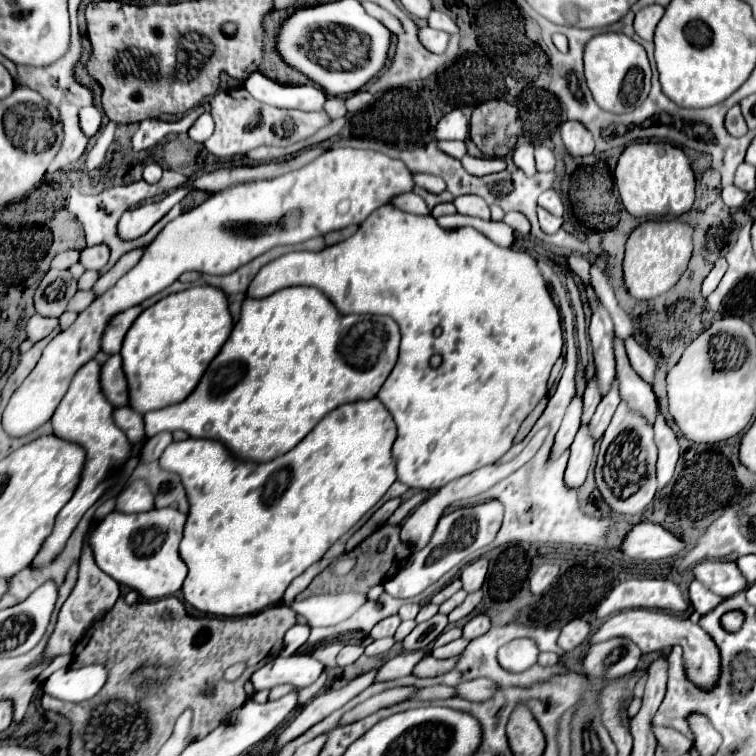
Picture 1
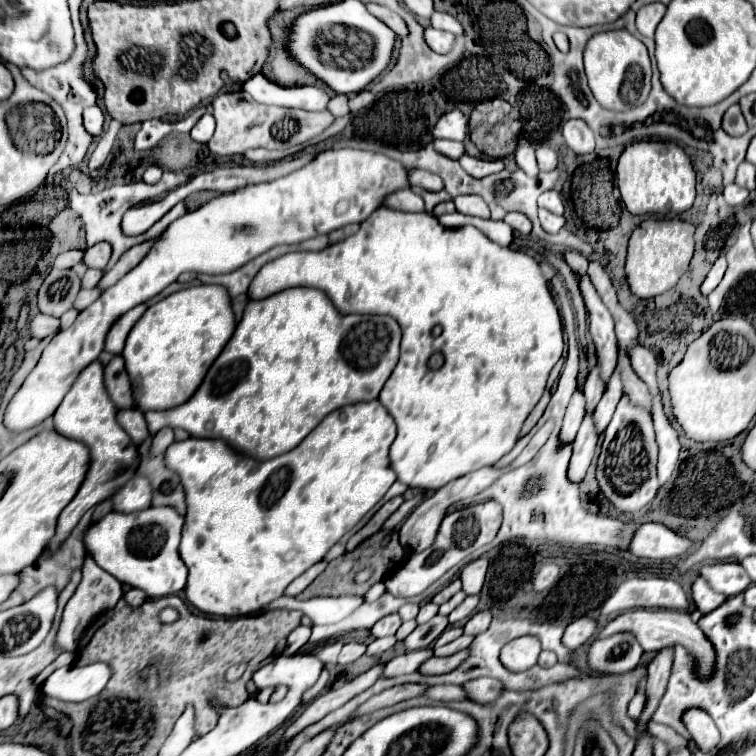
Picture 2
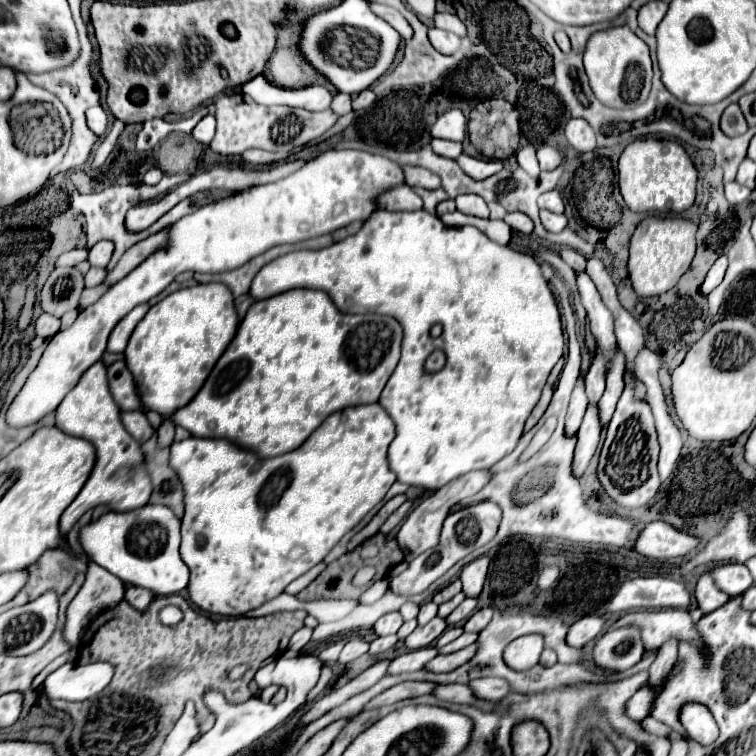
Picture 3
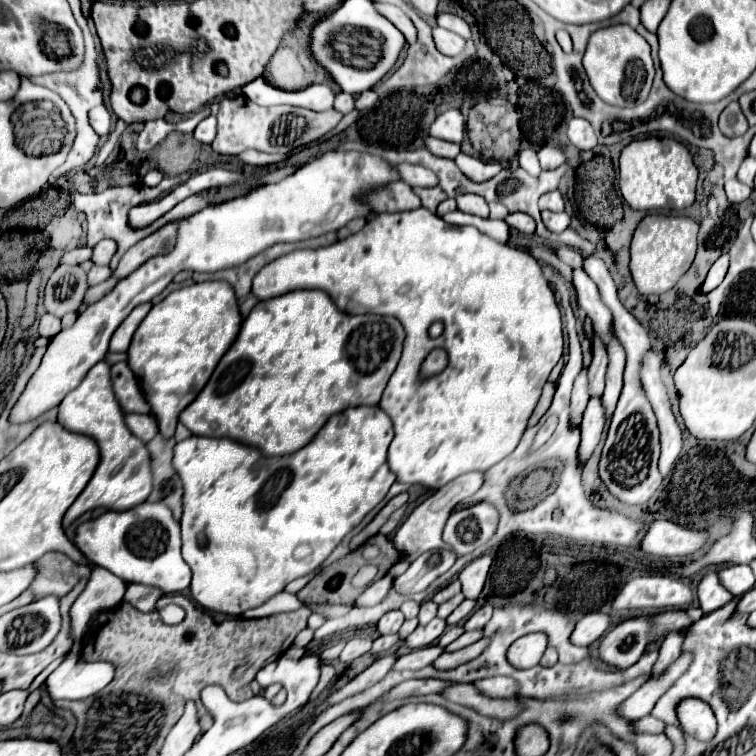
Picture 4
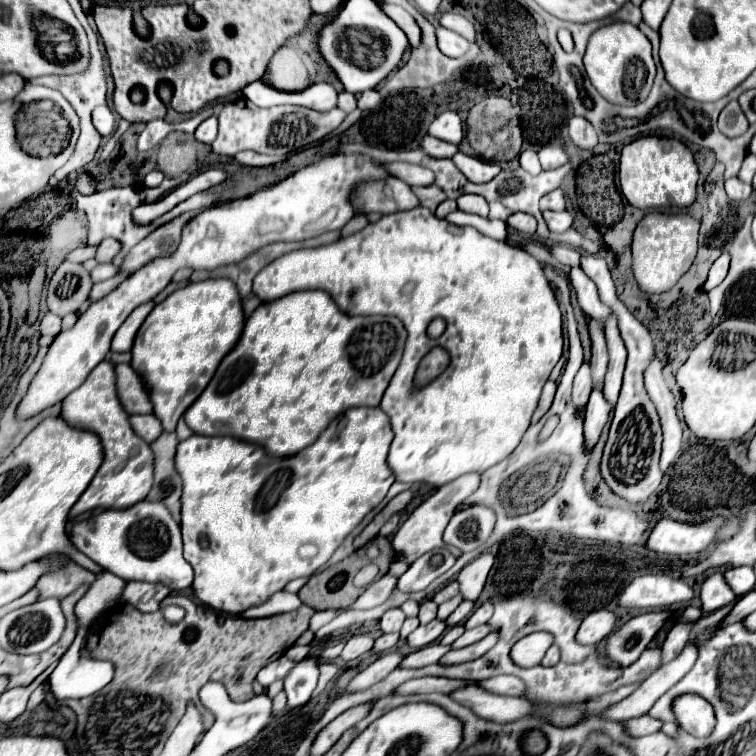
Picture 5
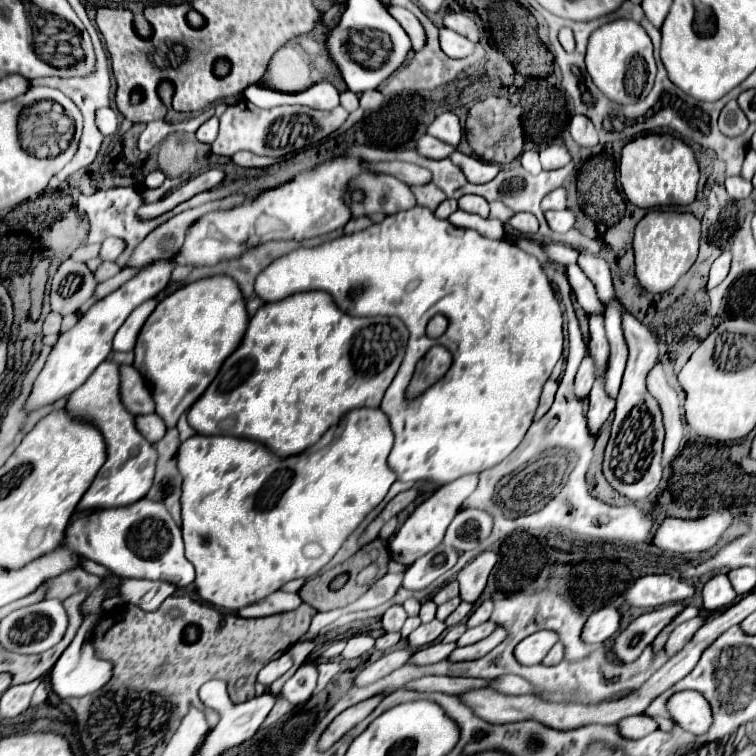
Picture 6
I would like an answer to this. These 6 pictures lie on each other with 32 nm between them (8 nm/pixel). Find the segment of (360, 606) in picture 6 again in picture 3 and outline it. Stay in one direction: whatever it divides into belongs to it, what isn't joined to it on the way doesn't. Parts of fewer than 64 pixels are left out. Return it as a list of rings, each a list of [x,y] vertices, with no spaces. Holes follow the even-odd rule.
[[[382,578],[382,580],[376,580],[360,598],[360,604],[374,604],[376,600],[380,600],[386,592],[388,592],[388,582],[390,578]]]

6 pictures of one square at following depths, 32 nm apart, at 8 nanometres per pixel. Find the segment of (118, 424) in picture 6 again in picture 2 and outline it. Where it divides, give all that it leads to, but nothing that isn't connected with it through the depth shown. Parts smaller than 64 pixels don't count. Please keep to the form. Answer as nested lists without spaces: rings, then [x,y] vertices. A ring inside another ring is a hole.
[[[98,360],[92,362],[86,370],[82,370],[82,374],[76,378],[74,388],[64,396],[58,410],[54,412],[54,428],[68,438],[86,442],[92,454],[92,462],[90,462],[88,476],[84,484],[80,486],[78,494],[62,510],[58,518],[56,536],[52,544],[48,546],[50,552],[64,544],[64,540],[68,538],[68,534],[72,532],[72,528],[78,524],[78,520],[84,516],[88,508],[94,508],[96,504],[104,500],[110,500],[116,512],[138,512],[150,506],[150,500],[152,500],[150,482],[146,476],[138,474],[138,468],[136,468],[138,448],[132,442],[132,438],[124,432],[124,428],[118,424],[116,412],[118,408],[112,404],[104,388],[104,366]]]

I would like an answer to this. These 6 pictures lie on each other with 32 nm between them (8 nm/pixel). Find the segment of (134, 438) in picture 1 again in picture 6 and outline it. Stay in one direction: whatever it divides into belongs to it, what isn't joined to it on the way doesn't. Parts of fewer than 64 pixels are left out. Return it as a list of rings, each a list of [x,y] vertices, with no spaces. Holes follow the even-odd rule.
[[[146,414],[146,416],[138,416],[136,418],[136,424],[138,424],[138,428],[140,428],[140,432],[146,436],[146,440],[148,442],[158,442],[158,440],[162,440],[164,438],[164,434],[166,434],[166,424],[164,424],[164,420],[158,416],[158,414]]]

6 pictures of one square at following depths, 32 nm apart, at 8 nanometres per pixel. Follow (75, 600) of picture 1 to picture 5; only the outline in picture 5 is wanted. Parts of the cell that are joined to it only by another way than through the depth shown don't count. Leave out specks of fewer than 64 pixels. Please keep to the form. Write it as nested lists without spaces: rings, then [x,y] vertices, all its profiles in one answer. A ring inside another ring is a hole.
[[[102,572],[96,576],[96,582],[86,592],[86,596],[76,604],[76,616],[80,626],[86,626],[90,620],[100,616],[106,606],[122,596],[124,580],[116,578],[112,572]]]

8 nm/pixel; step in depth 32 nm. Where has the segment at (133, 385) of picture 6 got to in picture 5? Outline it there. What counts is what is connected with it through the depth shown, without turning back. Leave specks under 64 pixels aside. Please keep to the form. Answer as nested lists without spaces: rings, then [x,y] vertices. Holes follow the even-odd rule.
[[[118,364],[116,376],[118,376],[118,396],[124,410],[128,414],[152,414],[154,406],[150,402],[150,396],[144,388],[140,374],[136,374],[130,364]]]

